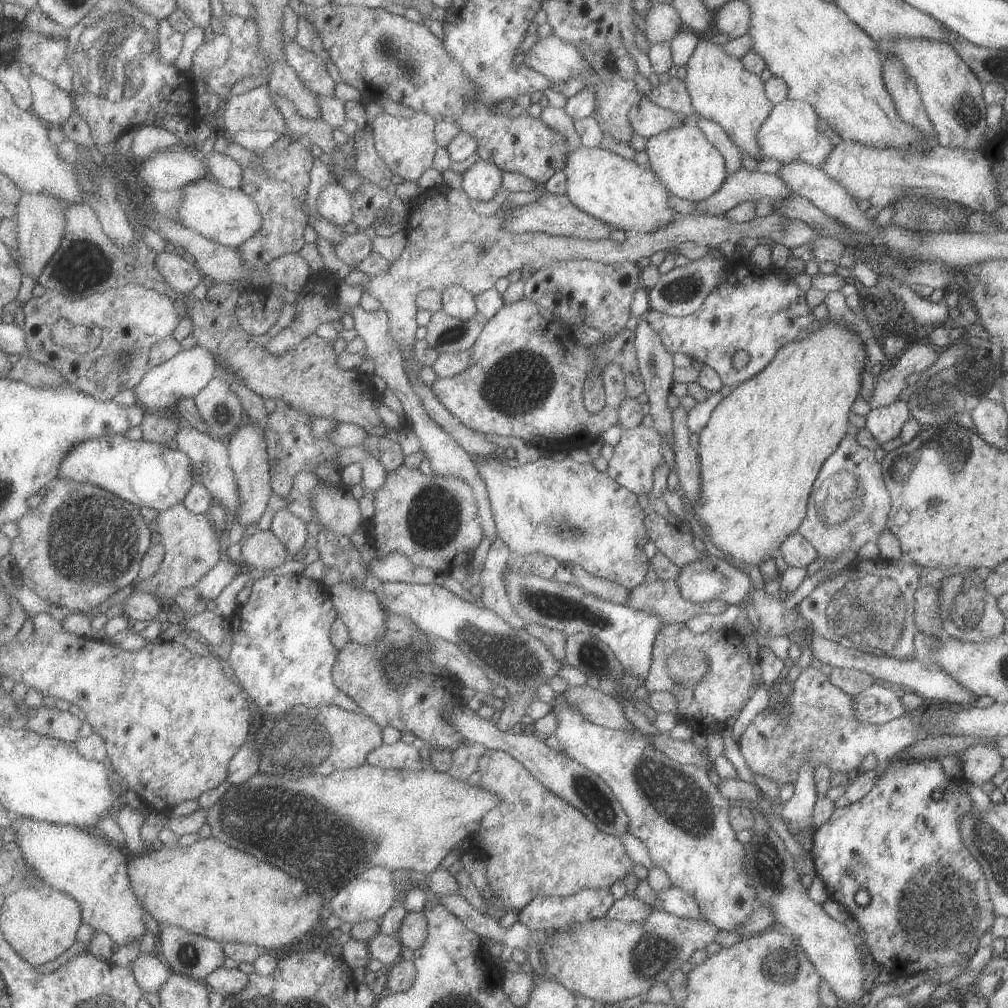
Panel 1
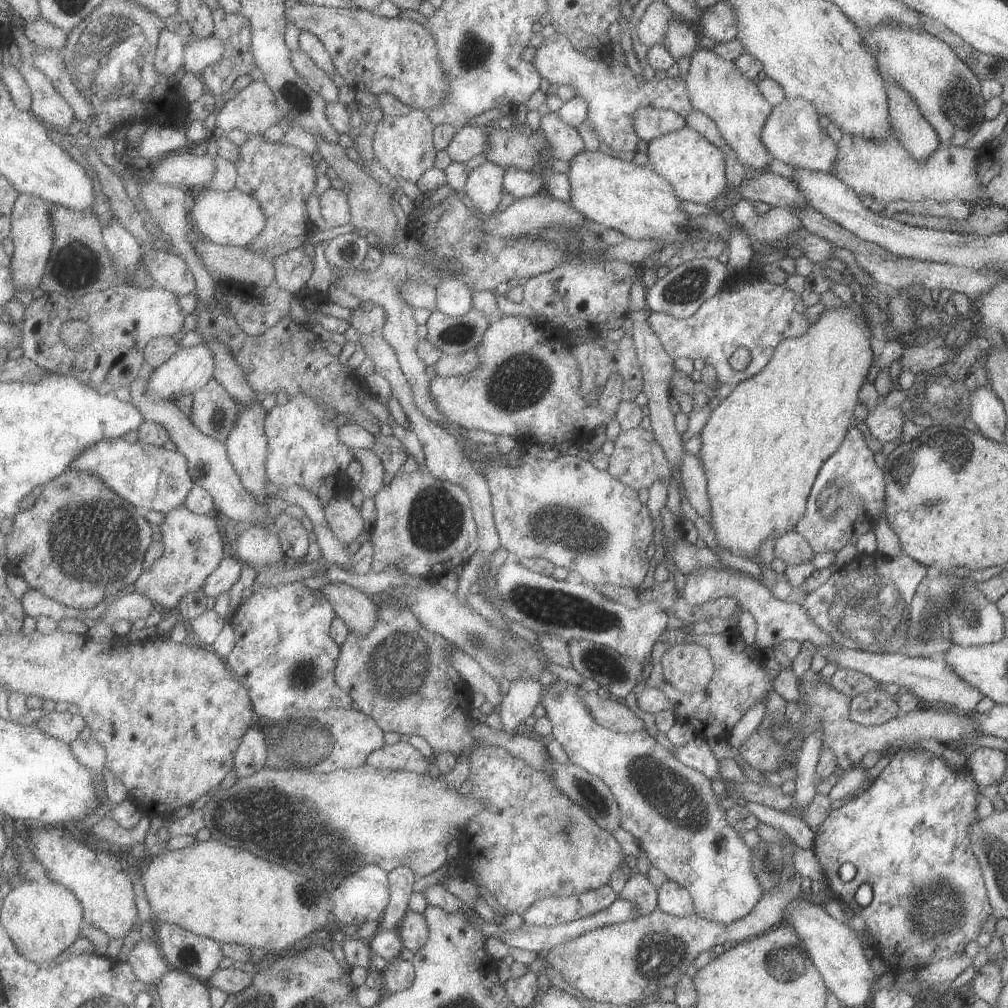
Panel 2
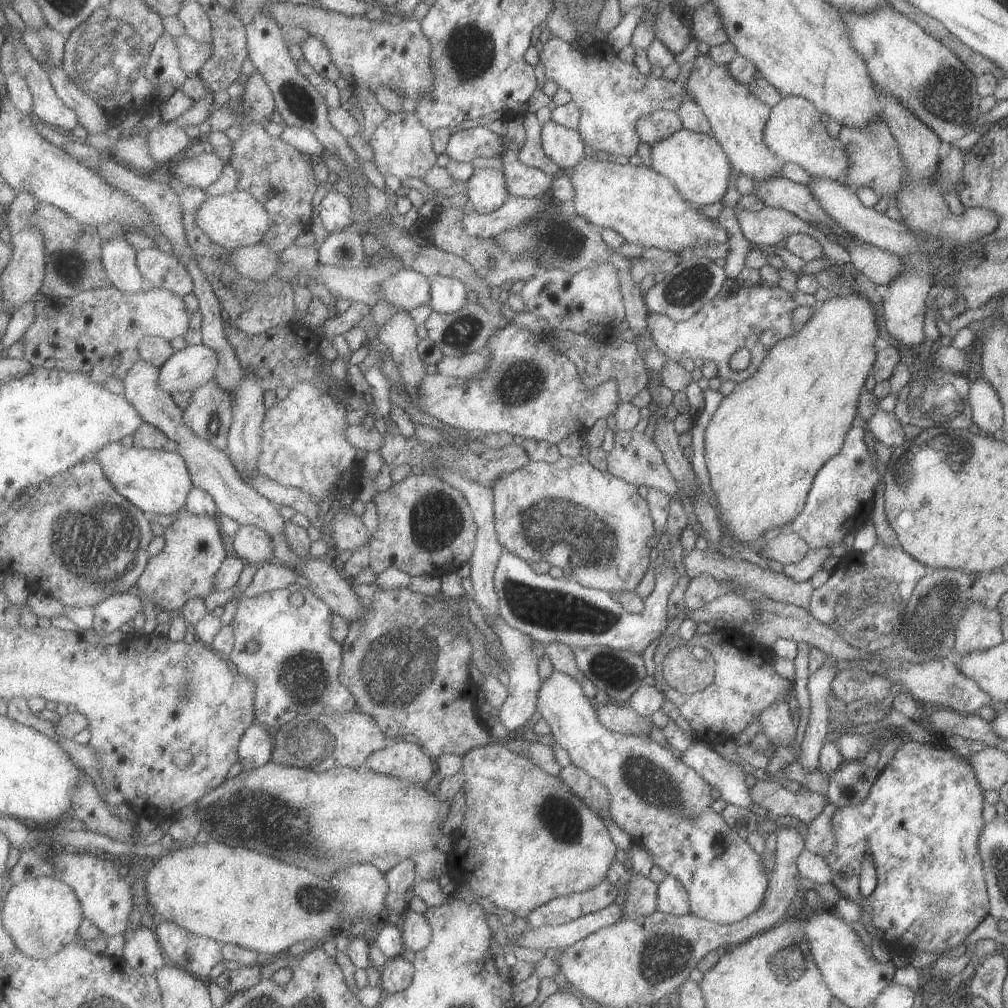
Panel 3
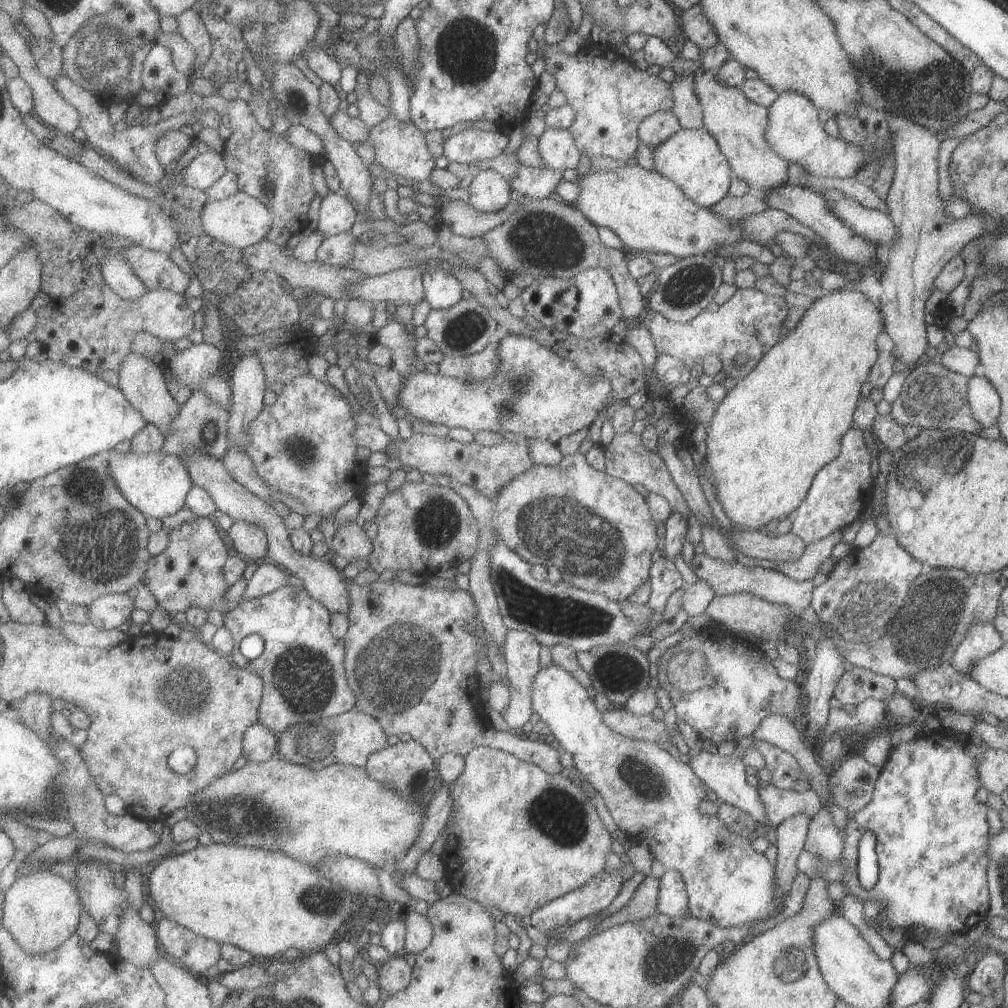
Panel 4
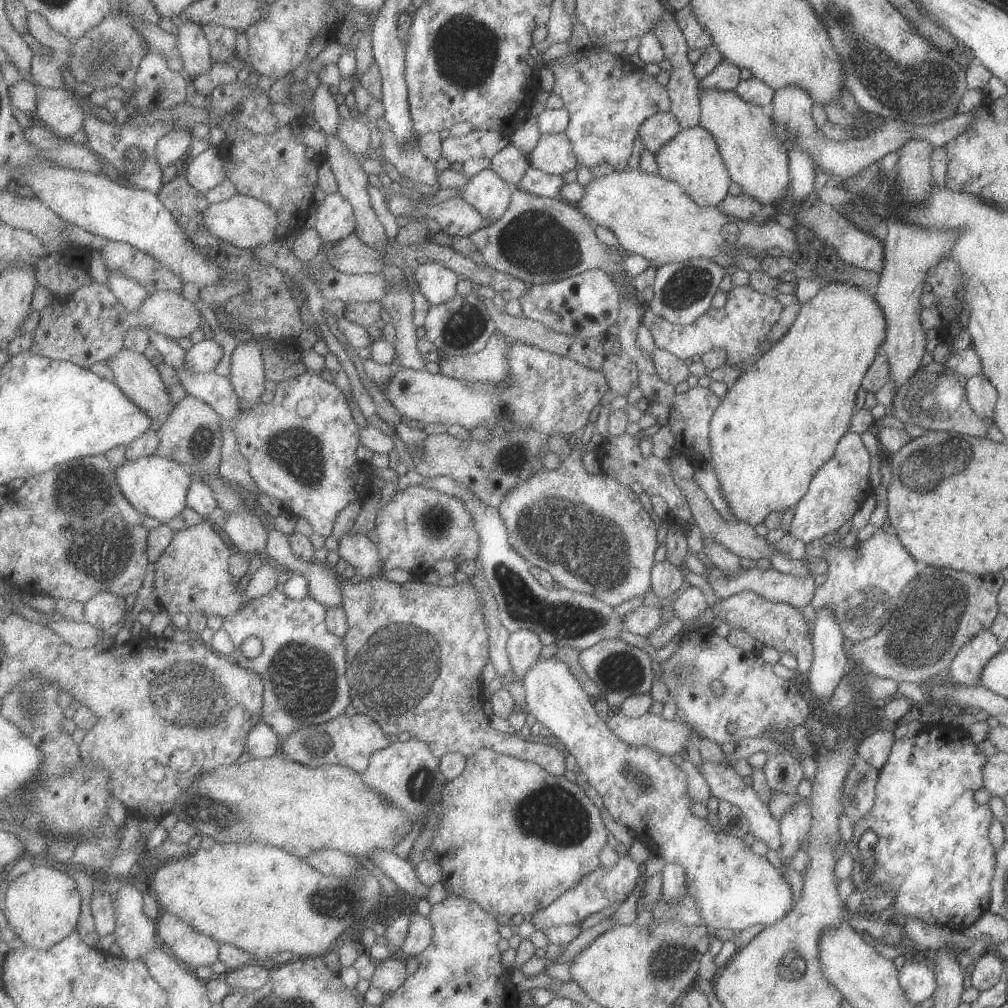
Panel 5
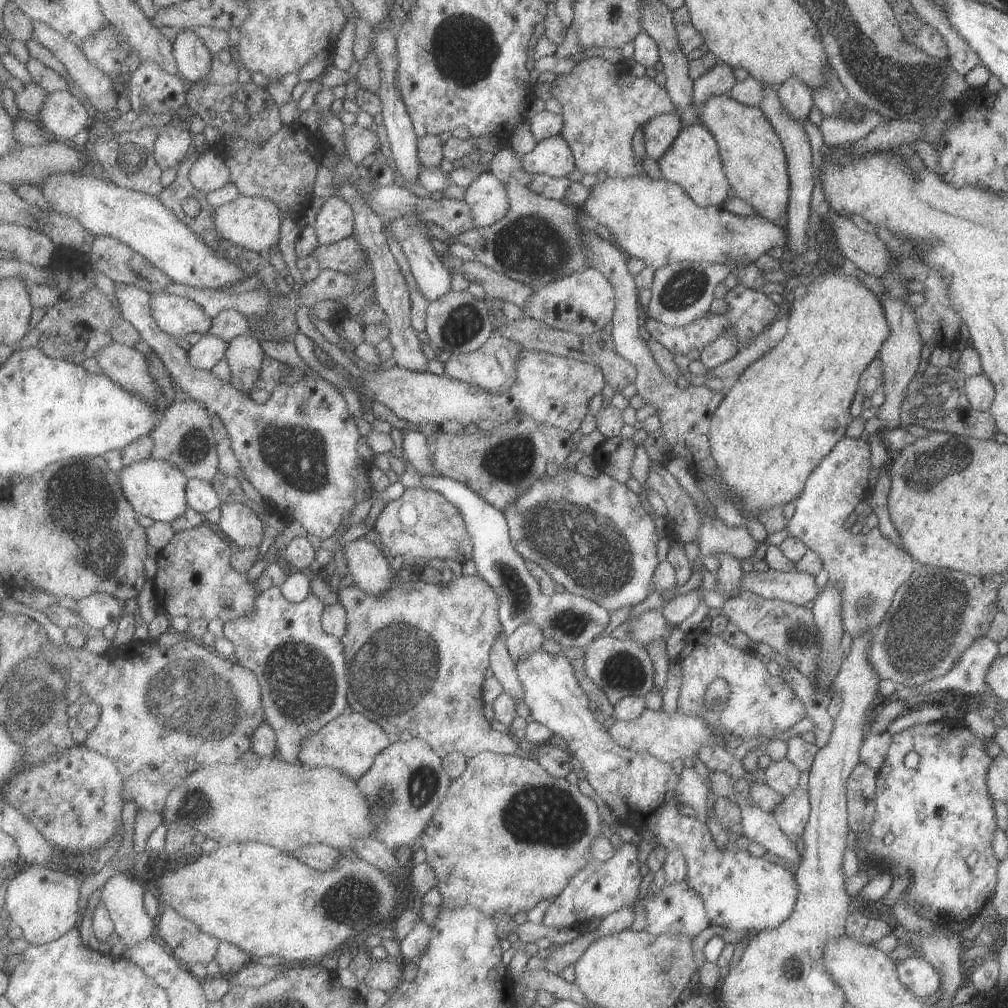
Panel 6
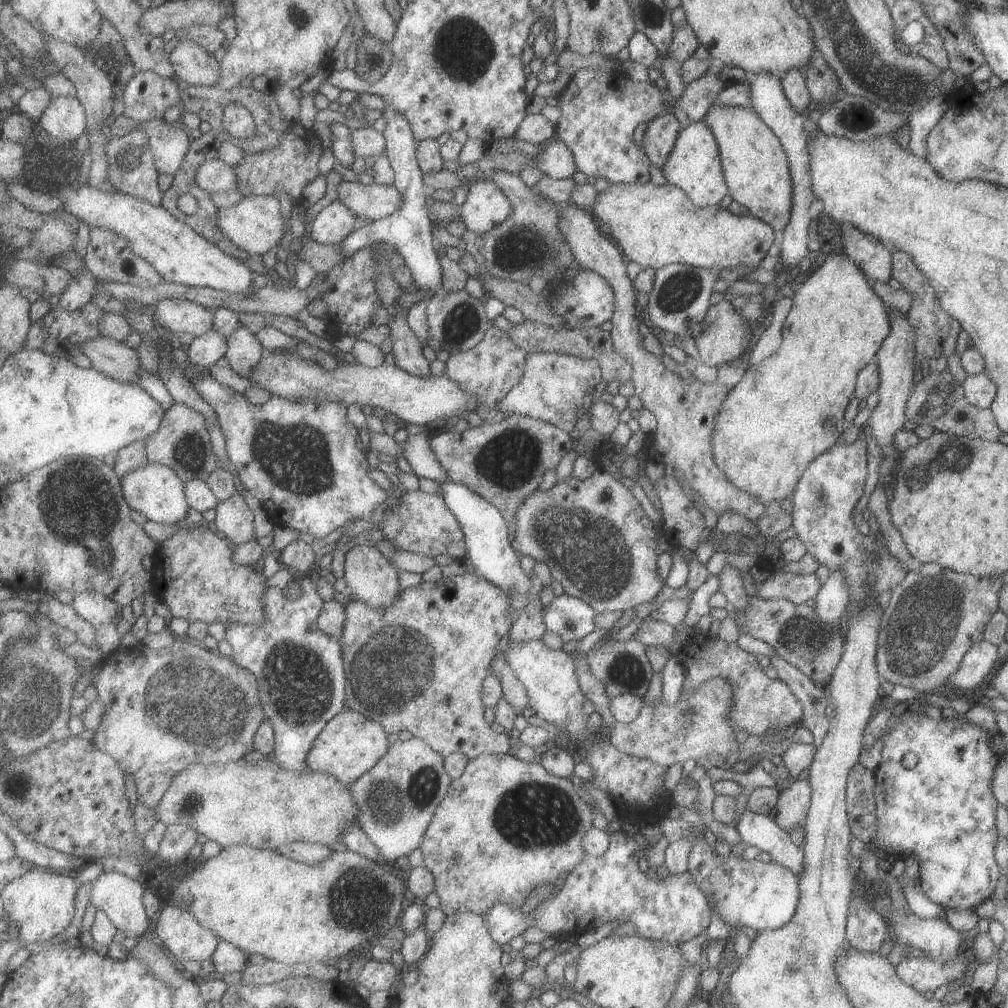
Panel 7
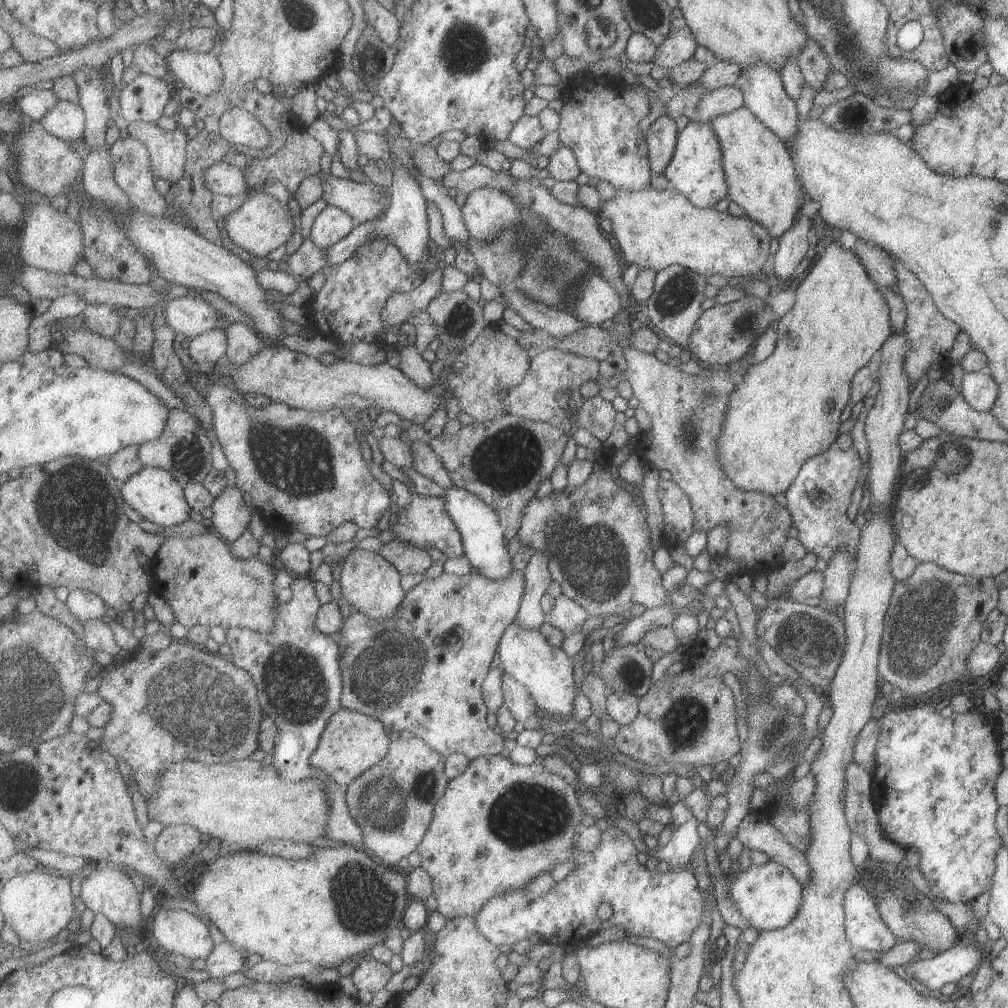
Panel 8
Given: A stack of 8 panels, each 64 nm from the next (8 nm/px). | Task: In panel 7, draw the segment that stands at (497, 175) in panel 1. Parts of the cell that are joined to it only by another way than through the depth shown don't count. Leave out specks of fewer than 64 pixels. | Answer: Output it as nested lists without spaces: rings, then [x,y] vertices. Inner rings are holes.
[[[489,178],[477,180],[468,188],[463,204],[463,220],[477,234],[491,232],[513,214],[509,197]]]

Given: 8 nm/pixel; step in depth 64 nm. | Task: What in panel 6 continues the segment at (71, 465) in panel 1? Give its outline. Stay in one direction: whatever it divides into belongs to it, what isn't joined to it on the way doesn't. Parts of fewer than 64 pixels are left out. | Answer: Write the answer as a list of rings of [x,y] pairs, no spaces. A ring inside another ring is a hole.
[[[151,457],[149,460],[135,462],[119,473],[124,493],[137,513],[166,523],[185,516],[190,507],[187,500],[187,485],[190,480],[173,462]]]

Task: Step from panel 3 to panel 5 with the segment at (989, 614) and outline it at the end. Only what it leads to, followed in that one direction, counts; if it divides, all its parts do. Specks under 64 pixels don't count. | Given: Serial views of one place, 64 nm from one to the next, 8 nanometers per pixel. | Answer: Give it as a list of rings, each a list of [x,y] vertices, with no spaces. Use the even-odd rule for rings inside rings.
[[[989,628],[973,634],[949,662],[949,680],[961,686],[977,686],[985,662],[1001,650],[1001,641],[997,640]]]

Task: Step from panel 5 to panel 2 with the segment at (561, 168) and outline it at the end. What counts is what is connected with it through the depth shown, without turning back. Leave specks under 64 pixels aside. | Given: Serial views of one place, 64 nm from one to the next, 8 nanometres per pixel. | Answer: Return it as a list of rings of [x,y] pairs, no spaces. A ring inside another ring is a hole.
[[[546,110],[541,118],[540,128],[547,136],[553,156],[565,162],[573,162],[583,152],[581,133],[571,124],[563,122],[558,111]]]

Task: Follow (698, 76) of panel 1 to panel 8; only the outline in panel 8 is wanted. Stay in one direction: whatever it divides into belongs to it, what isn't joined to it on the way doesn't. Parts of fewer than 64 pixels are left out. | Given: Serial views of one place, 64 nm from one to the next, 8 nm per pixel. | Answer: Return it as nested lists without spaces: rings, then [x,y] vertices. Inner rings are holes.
[[[745,106],[709,120],[719,142],[727,195],[744,214],[759,222],[771,238],[779,238],[797,218],[803,198],[785,145]]]

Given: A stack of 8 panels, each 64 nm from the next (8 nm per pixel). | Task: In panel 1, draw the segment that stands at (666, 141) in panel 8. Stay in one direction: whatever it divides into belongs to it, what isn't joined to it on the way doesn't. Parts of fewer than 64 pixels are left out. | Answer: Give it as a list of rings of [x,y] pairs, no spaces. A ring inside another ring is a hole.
[[[647,98],[635,102],[627,114],[632,130],[644,139],[655,136],[663,130],[669,130],[671,126],[681,126],[680,118],[680,115],[657,106]]]

